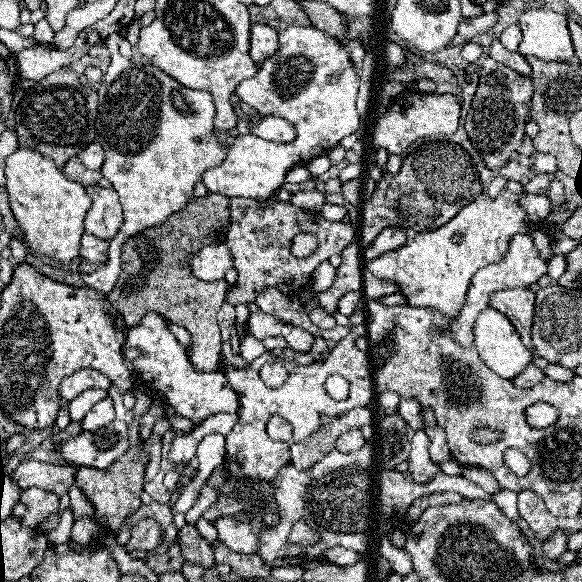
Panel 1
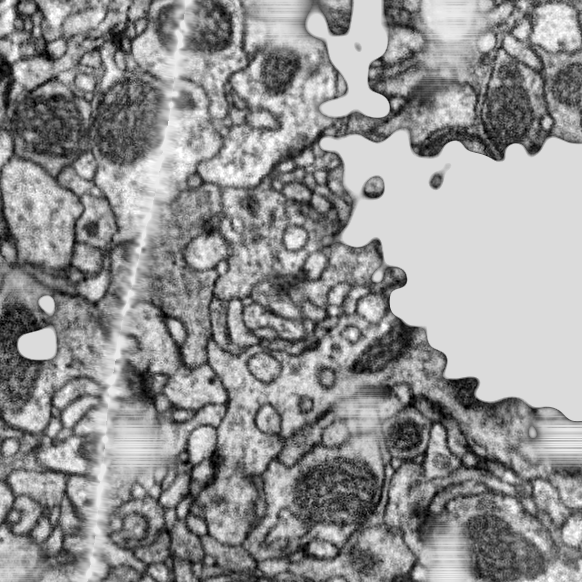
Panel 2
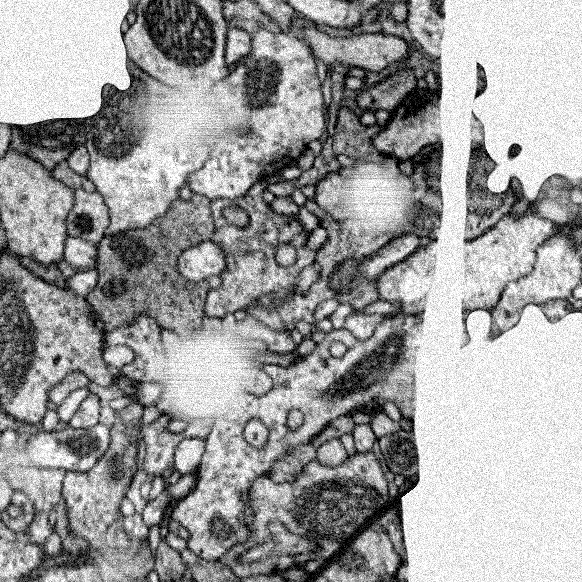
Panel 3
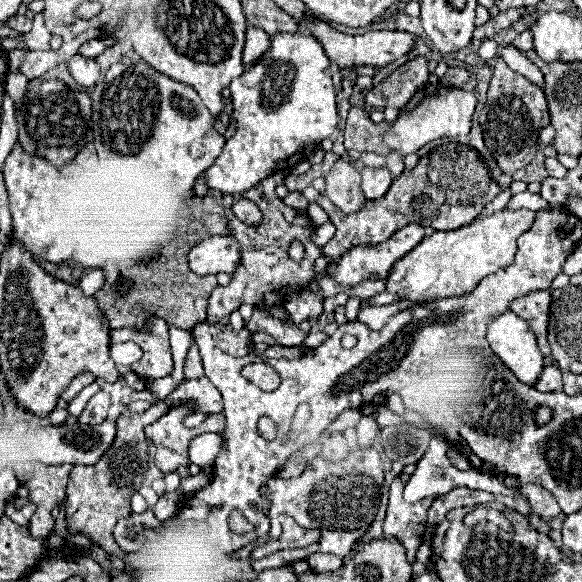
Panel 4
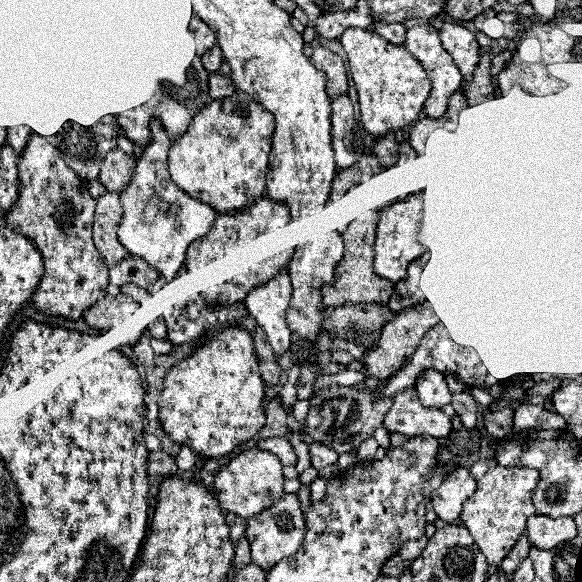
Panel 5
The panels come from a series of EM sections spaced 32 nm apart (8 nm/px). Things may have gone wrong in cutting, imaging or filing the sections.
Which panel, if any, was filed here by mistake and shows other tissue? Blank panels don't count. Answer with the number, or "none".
5

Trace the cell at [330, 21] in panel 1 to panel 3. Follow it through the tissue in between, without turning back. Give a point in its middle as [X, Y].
[278, 9]

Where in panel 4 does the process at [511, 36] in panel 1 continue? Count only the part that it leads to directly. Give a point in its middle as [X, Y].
[525, 41]

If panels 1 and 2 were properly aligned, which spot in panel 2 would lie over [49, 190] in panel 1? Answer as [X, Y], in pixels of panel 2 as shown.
[42, 199]

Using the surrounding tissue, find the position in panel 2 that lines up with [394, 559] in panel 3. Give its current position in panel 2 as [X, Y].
[408, 559]

